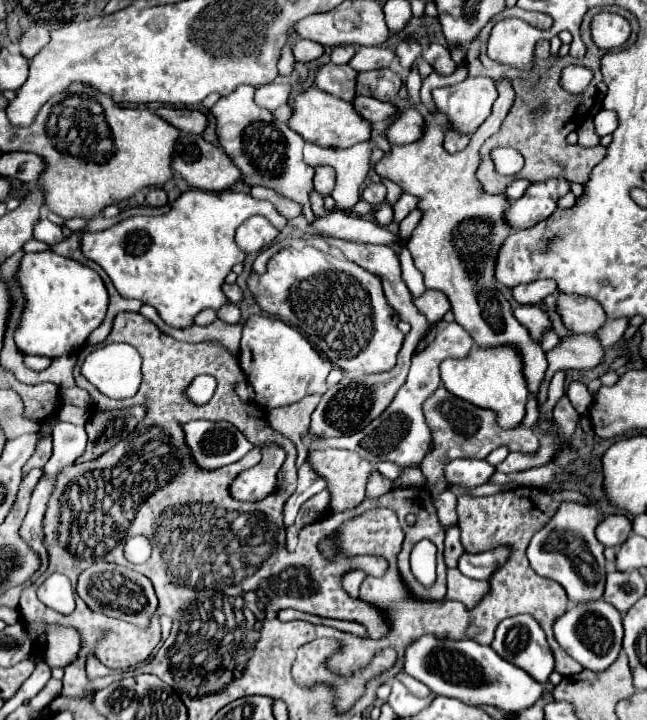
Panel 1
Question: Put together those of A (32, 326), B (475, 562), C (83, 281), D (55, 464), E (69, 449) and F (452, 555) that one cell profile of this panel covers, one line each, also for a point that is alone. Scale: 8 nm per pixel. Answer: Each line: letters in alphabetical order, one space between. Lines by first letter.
A C
B
D E
F

